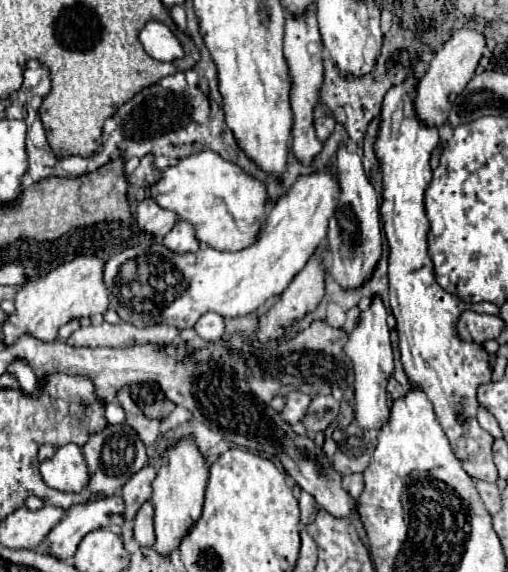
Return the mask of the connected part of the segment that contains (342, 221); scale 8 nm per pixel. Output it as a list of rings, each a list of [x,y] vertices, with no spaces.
[[[341,146],[335,156],[335,170],[341,186],[341,198],[333,218],[329,220],[329,248],[333,252],[333,264],[329,274],[343,290],[353,290],[363,286],[375,272],[381,258],[381,224],[379,224],[379,200],[377,194],[363,170],[361,158],[351,154]]]

